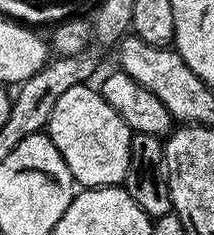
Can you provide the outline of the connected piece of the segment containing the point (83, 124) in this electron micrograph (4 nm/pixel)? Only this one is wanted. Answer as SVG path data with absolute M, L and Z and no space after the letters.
M80 84L66 90L63 98L55 102L55 110L51 110L47 133L78 185L86 189L124 185L127 162L135 156L135 133L119 114L115 114L115 110L111 110L111 106L107 106L96 87Z

